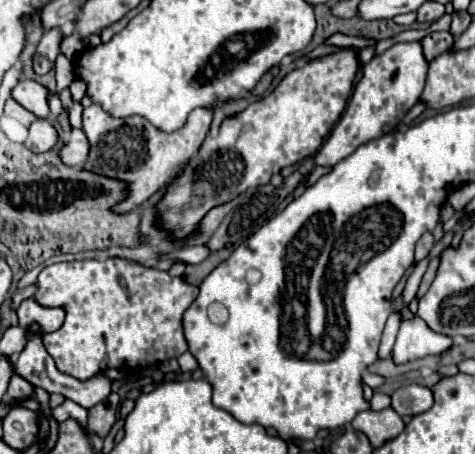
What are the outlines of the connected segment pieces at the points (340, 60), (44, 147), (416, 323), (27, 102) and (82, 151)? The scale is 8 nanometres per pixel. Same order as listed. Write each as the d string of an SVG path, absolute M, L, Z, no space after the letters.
M353 50L313 60L289 72L267 98L249 104L239 116L223 120L219 134L205 138L185 172L175 178L159 202L163 228L175 238L185 238L195 232L197 222L213 206L225 204L249 188L267 184L285 166L315 156L347 106L357 68L357 54Z
M35 120L29 128L29 138L25 146L33 152L47 152L59 142L59 132L47 120Z
M405 320L399 328L399 336L393 348L393 358L397 364L425 358L429 354L441 354L451 348L451 338L433 332L423 320Z
M21 80L11 90L11 98L39 118L51 116L49 114L49 92L47 92L47 88L43 88L41 84L37 84L33 80Z
M73 130L69 136L69 142L61 148L59 156L67 166L81 166L85 164L85 156L89 156L89 140L85 132Z

